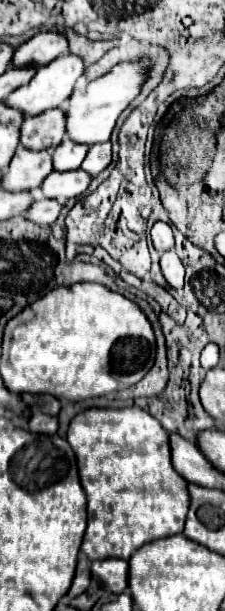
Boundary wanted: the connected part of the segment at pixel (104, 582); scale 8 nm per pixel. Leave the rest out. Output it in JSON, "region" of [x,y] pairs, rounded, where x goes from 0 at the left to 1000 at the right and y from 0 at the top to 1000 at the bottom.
{"region":[[[480,913],[480,920],[409,920],[400,936],[409,936],[409,946],[436,949],[436,956],[462,966],[498,972],[533,972],[560,966],[569,920],[533,920],[516,913]]]}

